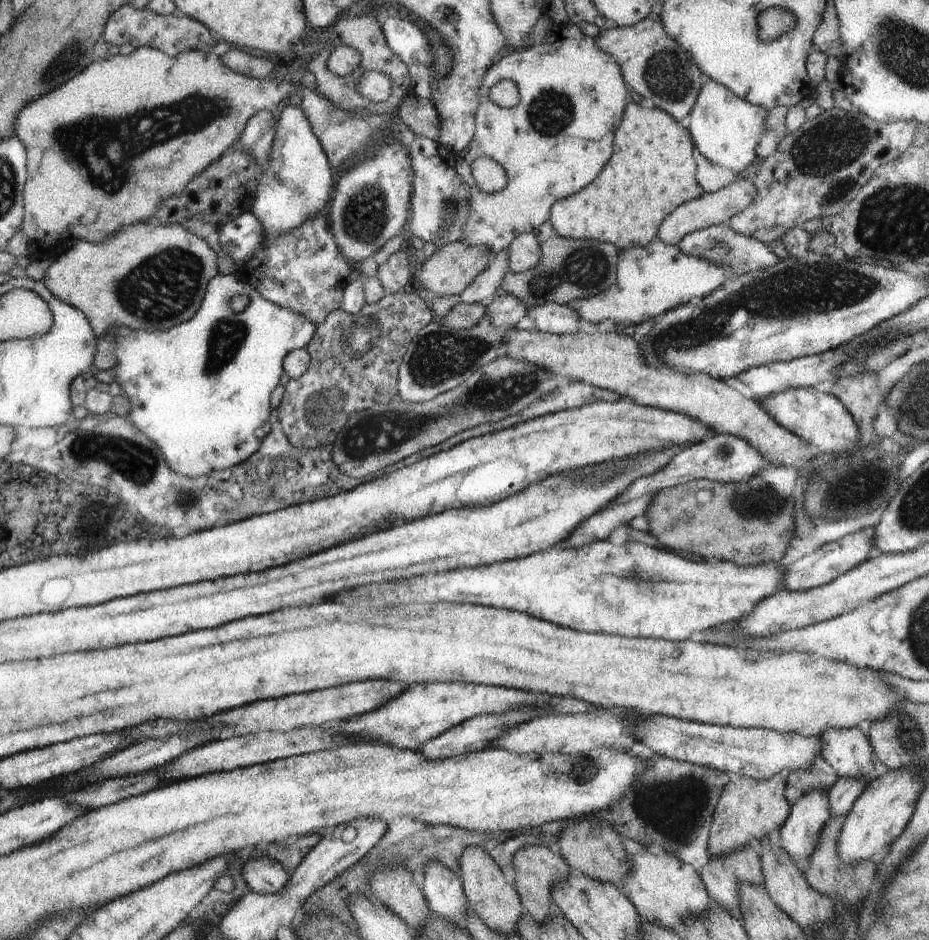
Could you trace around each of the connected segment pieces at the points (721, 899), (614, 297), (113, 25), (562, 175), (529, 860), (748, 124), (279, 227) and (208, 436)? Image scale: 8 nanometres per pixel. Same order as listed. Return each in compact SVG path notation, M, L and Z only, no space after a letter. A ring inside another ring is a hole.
M752 847L740 848L732 854L726 854L726 856L709 856L709 862L702 868L699 878L704 882L704 887L711 900L720 908L726 910L730 916L739 919L742 924L744 924L744 920L740 919L740 892L738 892L738 886L742 882L750 882L750 884L756 884L756 886L764 888L765 884L760 858Z
M657 237L646 247L619 250L616 264L617 284L612 288L588 300L568 302L567 306L574 308L581 319L597 325L603 320L614 320L622 328L642 324L680 305L705 298L732 277L732 268L686 256L676 245L666 245Z
M125 5L118 8L109 17L103 37L110 46L121 47L124 44L131 44L136 49L151 47L174 57L182 54L182 52L188 52L188 50L196 50L196 52L204 54L213 53L218 43L213 34L204 24L183 14L158 15L147 9L137 10L132 6Z
M576 25L559 26L549 34L546 42L526 50L503 54L490 66L478 88L480 104L474 114L475 134L470 145L462 152L450 156L460 180L468 188L470 214L466 221L461 222L460 242L468 246L484 246L493 257L498 252L507 250L521 233L536 233L541 225L548 222L550 208L554 203L586 188L610 160L614 140L614 130L610 128L618 128L622 122L629 93L630 89L624 82L614 56L598 50L595 38L586 36ZM500 80L512 80L516 84L518 105L504 108L488 98L490 88ZM481 157L488 157L504 168L508 185L501 192L484 193L478 188L472 176L471 165Z
M530 846L524 848L524 850L518 850L518 854L514 854L514 858L512 858L512 865L516 874L514 888L520 898L523 909L538 924L544 922L556 910L552 899L554 884L558 884L562 880L568 880L568 876L572 876L574 872L573 869L560 854L554 854L552 850L544 848L544 846Z
M708 79L704 88L700 90L696 104L690 112L690 126L688 132L693 140L695 149L712 164L732 172L738 178L754 161L756 149L762 134L766 132L766 108L749 104L746 100L736 96L714 80Z
M293 104L286 106L282 112L280 112L280 120L277 121L276 124L276 133L274 134L274 140L272 140L272 148L270 148L270 164L268 164L268 168L262 168L261 173L257 176L256 187L254 192L254 201L252 202L252 206L250 206L250 213L260 222L260 226L263 228L263 232L265 234L272 234L272 236L280 236L282 232L290 232L290 230L294 230L294 228L300 228L300 224L304 224L308 218L312 218L312 216L325 216L322 215L322 211L324 207L328 206L327 202L330 202L330 198L332 198L332 190L334 190L334 180L333 180L333 172L330 167L330 162L318 141L318 138L313 134L310 128L310 122L308 122L308 118L306 118L306 114L302 112L302 108L300 108L299 104Z
M234 273L218 274L207 285L207 292L200 304L200 310L194 314L194 320L176 324L176 326L168 328L168 330L153 329L150 331L140 330L140 332L134 332L128 328L118 328L118 336L116 336L116 330L112 332L114 334L112 352L118 355L117 365L113 368L114 374L116 374L115 384L118 384L122 388L122 392L124 392L123 396L126 396L130 400L130 412L125 418L130 424L134 424L134 428L138 432L142 432L146 438L150 438L162 450L162 456L164 456L168 468L174 470L180 476L198 478L198 476L208 476L210 472L232 468L232 466L248 460L252 454L255 454L260 444L262 444L262 440L270 433L272 426L268 422L271 412L270 397L272 396L272 391L285 381L284 358L288 355L288 352L292 352L296 348L307 347L310 340L312 340L312 336L314 336L314 332L316 332L316 328L317 325L312 324L302 314L295 314L292 310L280 308L280 306L272 304L266 298L262 298L262 294L254 286L242 282ZM234 296L246 296L250 300L248 306L246 306L246 310L242 310L238 314L231 312L230 298Z

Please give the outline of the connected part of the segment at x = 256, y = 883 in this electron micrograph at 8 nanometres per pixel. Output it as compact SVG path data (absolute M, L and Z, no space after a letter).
M262 855L244 864L242 878L250 887L250 892L270 895L288 886L290 874L276 860Z

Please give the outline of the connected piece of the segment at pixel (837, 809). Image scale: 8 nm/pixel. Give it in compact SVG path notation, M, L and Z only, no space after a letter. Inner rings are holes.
M839 778L836 784L826 793L828 806L830 806L830 818L847 816L866 786L864 780Z

